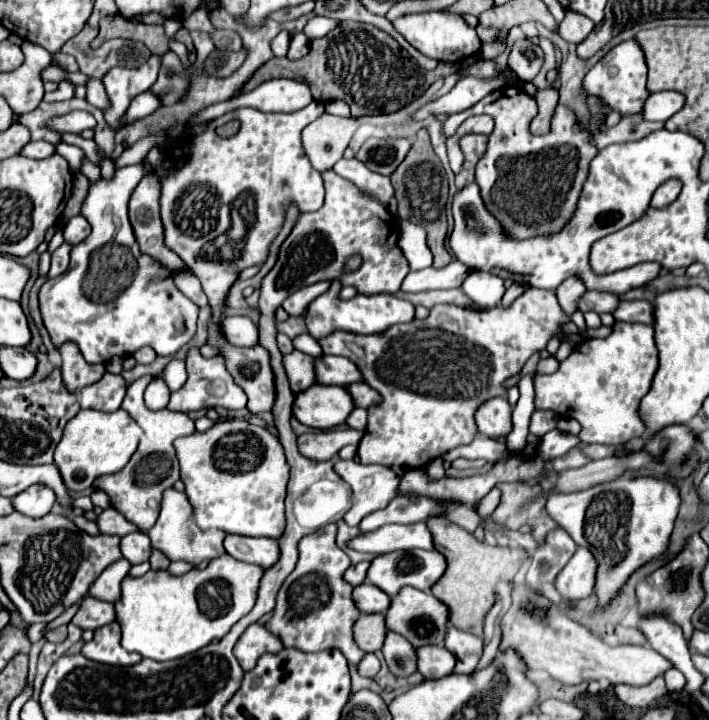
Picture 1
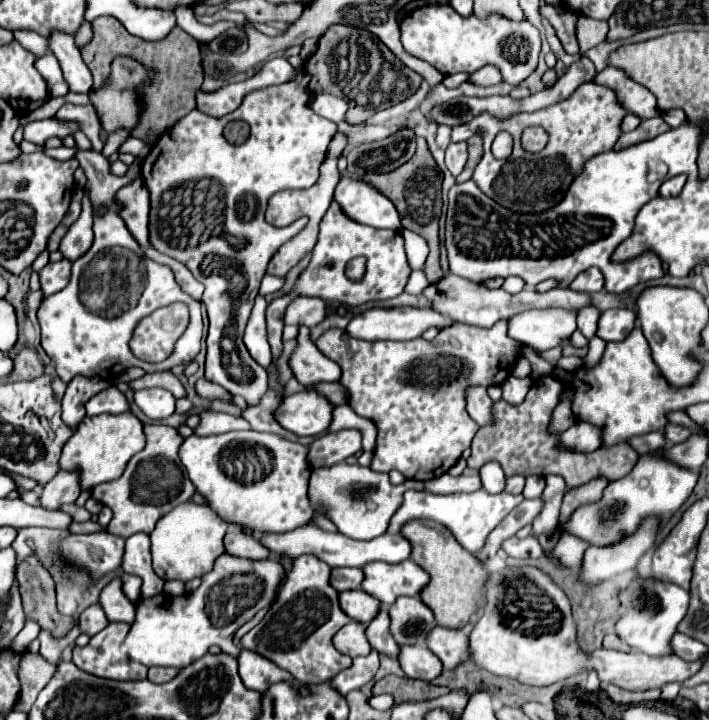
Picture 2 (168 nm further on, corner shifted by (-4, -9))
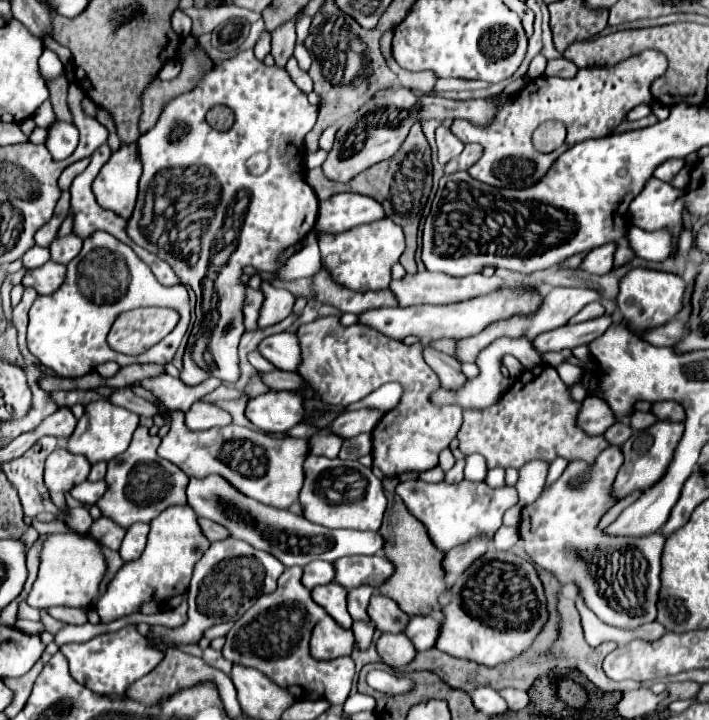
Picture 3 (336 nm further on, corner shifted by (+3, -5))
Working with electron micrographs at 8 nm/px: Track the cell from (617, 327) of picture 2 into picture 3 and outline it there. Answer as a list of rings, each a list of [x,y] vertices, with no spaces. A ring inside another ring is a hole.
[[[609,315],[577,323],[577,325],[563,325],[553,331],[545,331],[537,335],[531,345],[537,353],[549,353],[549,351],[561,351],[561,349],[573,349],[577,345],[587,345],[599,335],[603,335],[609,329],[609,323],[613,319]]]

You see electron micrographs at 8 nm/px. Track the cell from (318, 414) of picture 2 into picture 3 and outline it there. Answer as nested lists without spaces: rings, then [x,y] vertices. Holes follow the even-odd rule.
[[[267,391],[249,399],[245,417],[265,433],[285,433],[303,421],[303,399],[293,391]]]

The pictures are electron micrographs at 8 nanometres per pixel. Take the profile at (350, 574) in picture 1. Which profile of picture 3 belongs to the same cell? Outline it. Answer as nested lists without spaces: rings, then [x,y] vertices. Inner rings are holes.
[[[309,563],[303,567],[301,583],[307,589],[313,589],[317,585],[327,585],[333,581],[333,565],[331,563]]]

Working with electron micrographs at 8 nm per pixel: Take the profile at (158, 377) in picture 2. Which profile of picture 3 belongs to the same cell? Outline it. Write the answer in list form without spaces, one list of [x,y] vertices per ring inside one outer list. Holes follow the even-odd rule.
[[[161,373],[161,375],[155,375],[155,377],[149,377],[149,379],[143,379],[141,385],[151,391],[155,395],[155,399],[159,399],[169,411],[183,411],[187,413],[189,407],[203,399],[207,393],[215,391],[219,385],[221,385],[221,379],[207,379],[195,387],[189,387],[185,383],[181,383],[181,379],[175,379],[175,377],[169,377],[167,373]]]

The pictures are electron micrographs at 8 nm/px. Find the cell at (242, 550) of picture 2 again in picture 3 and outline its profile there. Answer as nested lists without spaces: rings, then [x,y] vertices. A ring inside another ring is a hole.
[[[197,519],[199,521],[199,527],[203,531],[203,535],[209,539],[209,541],[217,541],[217,539],[225,539],[229,533],[225,531],[225,527],[209,521],[209,519]]]

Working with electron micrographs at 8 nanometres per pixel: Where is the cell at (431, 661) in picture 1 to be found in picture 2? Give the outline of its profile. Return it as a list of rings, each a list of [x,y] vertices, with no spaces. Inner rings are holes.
[[[400,647],[400,667],[402,671],[420,681],[434,681],[444,671],[444,665],[428,647]]]

